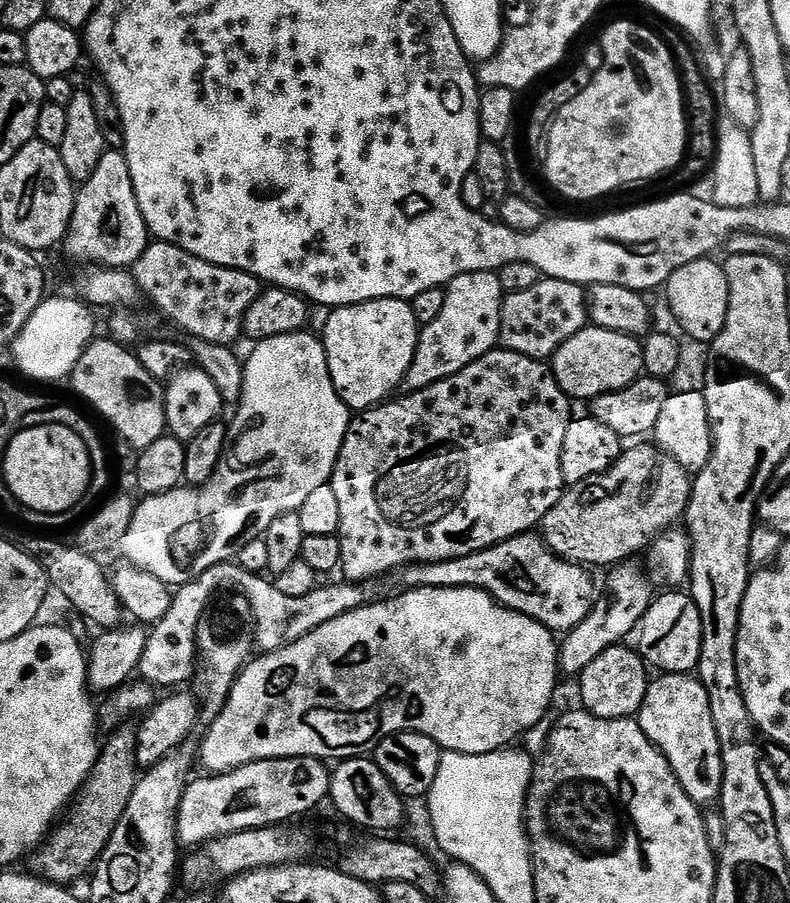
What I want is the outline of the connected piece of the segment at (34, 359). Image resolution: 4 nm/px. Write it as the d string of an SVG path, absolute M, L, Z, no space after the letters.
M49 295L10 345L16 364L32 380L67 381L94 339L93 309L79 299Z

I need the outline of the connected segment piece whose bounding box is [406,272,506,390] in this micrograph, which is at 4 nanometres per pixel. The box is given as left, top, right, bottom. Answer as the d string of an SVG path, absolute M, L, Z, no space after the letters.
M467 272L451 280L443 291L442 312L420 330L414 362L406 377L407 387L412 390L450 378L458 374L458 370L466 370L470 362L493 351L500 339L500 315L506 294L497 273Z

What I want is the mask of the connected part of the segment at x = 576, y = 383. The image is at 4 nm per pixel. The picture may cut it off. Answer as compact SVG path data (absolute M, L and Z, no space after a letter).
M585 326L551 357L550 367L558 386L569 398L591 402L602 394L617 392L641 379L644 350L641 341L635 336Z

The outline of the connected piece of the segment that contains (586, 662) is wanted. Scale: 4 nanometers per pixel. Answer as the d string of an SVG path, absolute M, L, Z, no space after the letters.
M616 566L609 571L612 572L608 576L609 596L605 600L603 597L593 607L592 613L559 641L558 668L563 675L565 672L572 678L579 677L580 673L586 670L586 666L590 666L590 662L594 662L594 658L598 658L598 654L627 641L624 639L631 632L633 635L639 629L644 615L652 605L654 588L641 571L638 573L628 567L632 566Z

